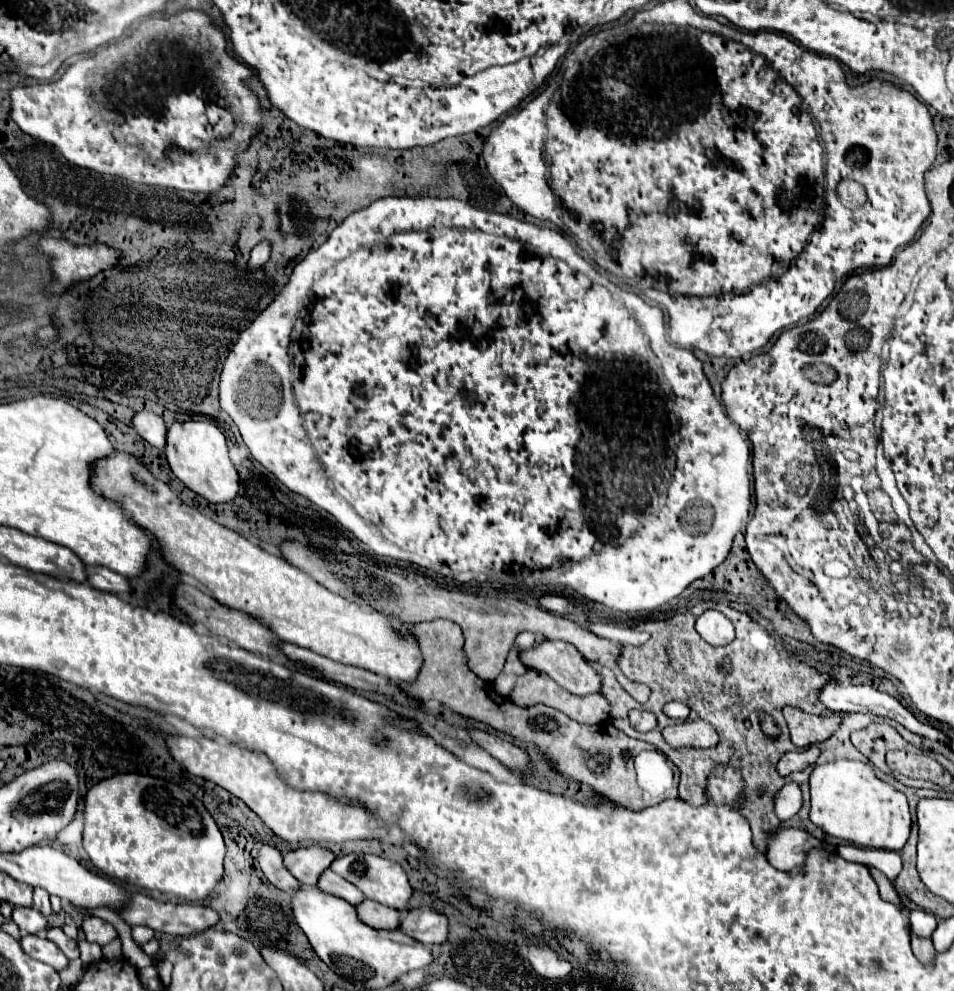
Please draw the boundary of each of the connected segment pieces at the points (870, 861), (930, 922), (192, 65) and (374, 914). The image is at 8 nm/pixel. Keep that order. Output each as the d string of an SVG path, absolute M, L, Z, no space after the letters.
M841 845L837 847L837 853L845 861L853 863L863 863L863 865L873 865L881 873L885 873L889 879L895 879L897 873L902 870L902 860L899 853L893 851L881 851L881 849L859 849L853 845Z
M913 909L911 915L909 915L909 921L911 921L911 927L917 935L923 935L923 937L931 937L931 933L935 931L937 927L937 917L923 911L923 909Z
M181 11L175 17L169 19L159 19L151 17L141 23L137 31L133 31L129 37L125 37L121 43L111 45L103 51L99 51L95 57L85 57L75 61L65 75L51 83L51 85L31 85L31 87L17 87L11 91L11 117L19 125L19 129L35 139L41 139L45 143L51 143L57 147L73 165L85 167L91 171L97 171L101 175L113 175L113 177L123 177L133 183L143 183L143 185L161 185L161 187L171 187L179 191L201 191L201 193L213 193L219 191L219 185L225 183L225 179L231 177L231 171L235 167L235 155L241 153L249 139L259 131L259 101L255 93L247 89L247 79L251 77L251 69L237 59L233 59L225 51L225 37L223 33L213 27L211 19L201 13L201 11Z
M365 901L357 907L359 917L375 929L387 929L387 931L395 931L399 929L401 923L401 911L387 907L387 905L379 905L377 901Z

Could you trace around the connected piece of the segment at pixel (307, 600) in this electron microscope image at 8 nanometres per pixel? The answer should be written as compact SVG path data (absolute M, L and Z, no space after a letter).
M115 451L109 457L99 459L91 469L91 489L105 497L115 501L123 511L129 513L129 517L139 525L141 529L149 531L159 547L161 557L165 563L169 563L173 569L177 569L183 575L195 577L201 585L205 585L213 599L217 599L221 605L241 611L249 617L255 617L263 627L267 627L279 641L293 643L305 649L311 649L323 657L329 657L343 665L355 665L369 669L377 675L383 675L391 681L411 681L419 673L421 667L421 655L417 647L417 639L407 631L397 631L393 623L377 613L377 611L361 611L361 607L353 601L347 601L339 595L333 595L325 587L321 587L317 581L313 581L307 573L301 569L289 565L285 559L271 555L263 551L261 547L249 543L239 533L211 521L197 509L185 505L161 479L157 479L137 457Z

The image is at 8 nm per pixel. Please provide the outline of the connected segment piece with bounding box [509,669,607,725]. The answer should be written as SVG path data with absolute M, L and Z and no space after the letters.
M529 669L527 673L519 675L517 681L515 681L515 687L513 691L509 693L509 699L517 705L535 705L535 703L543 703L543 705L549 705L561 713L565 713L567 717L579 722L579 723L599 723L599 721L605 721L607 719L607 701L603 699L603 695L599 693L591 693L591 695L574 695L565 689L561 689L559 685L555 685L547 675L543 675L541 671L537 669Z

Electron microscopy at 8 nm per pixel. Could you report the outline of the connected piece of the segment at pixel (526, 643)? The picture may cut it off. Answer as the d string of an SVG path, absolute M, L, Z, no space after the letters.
M529 631L529 633L521 633L521 635L517 635L515 645L519 647L519 651L525 651L525 649L531 649L531 647L539 645L543 639L545 639L543 635L537 635L537 633L531 633L531 631Z

